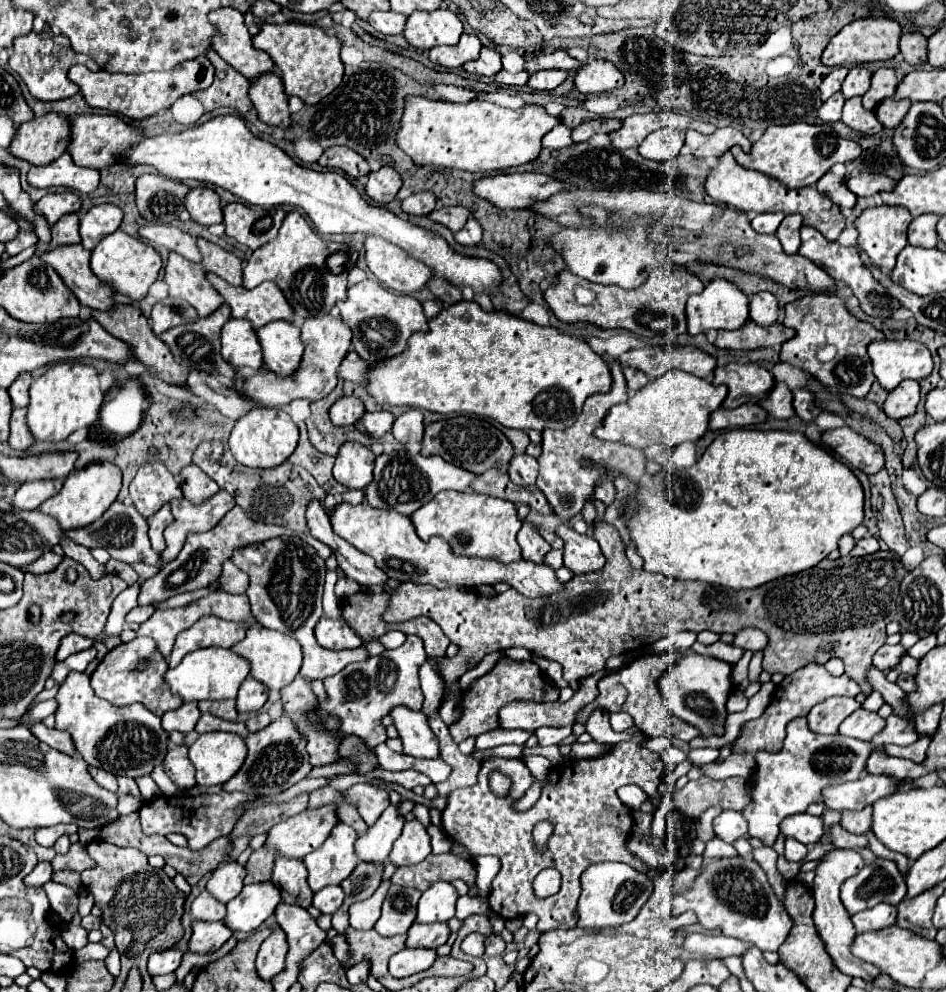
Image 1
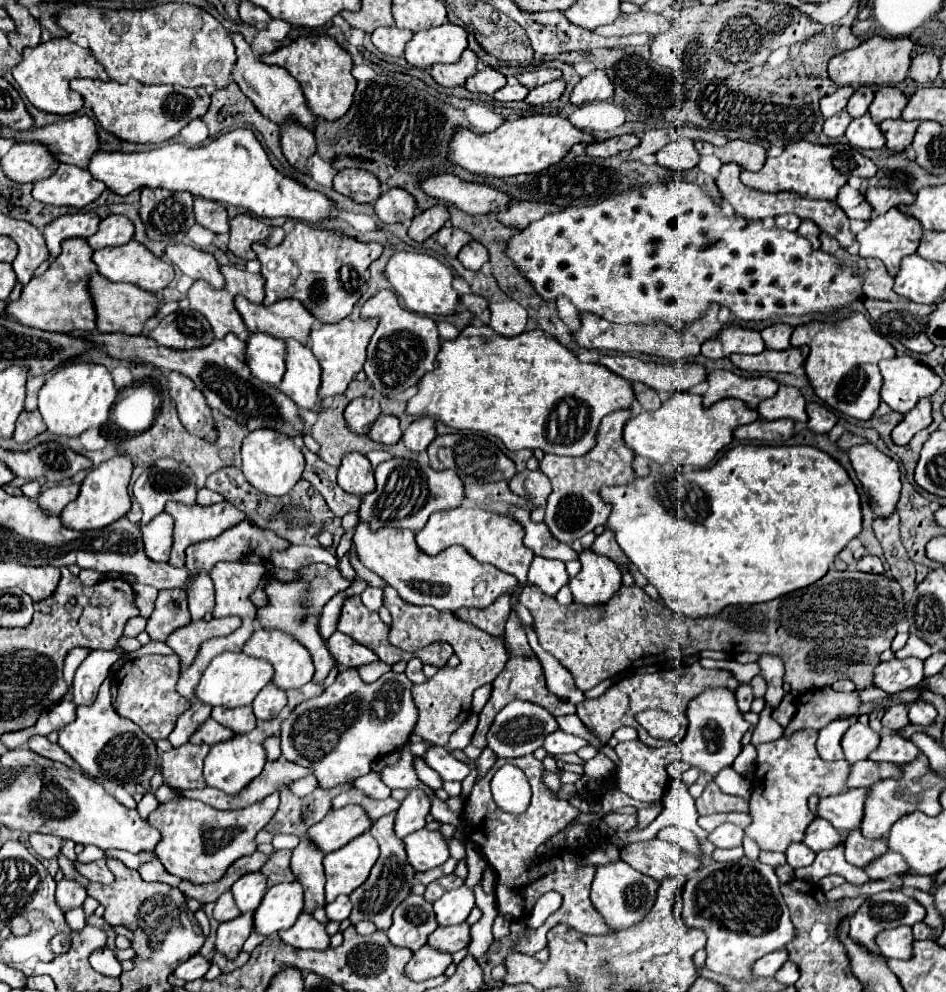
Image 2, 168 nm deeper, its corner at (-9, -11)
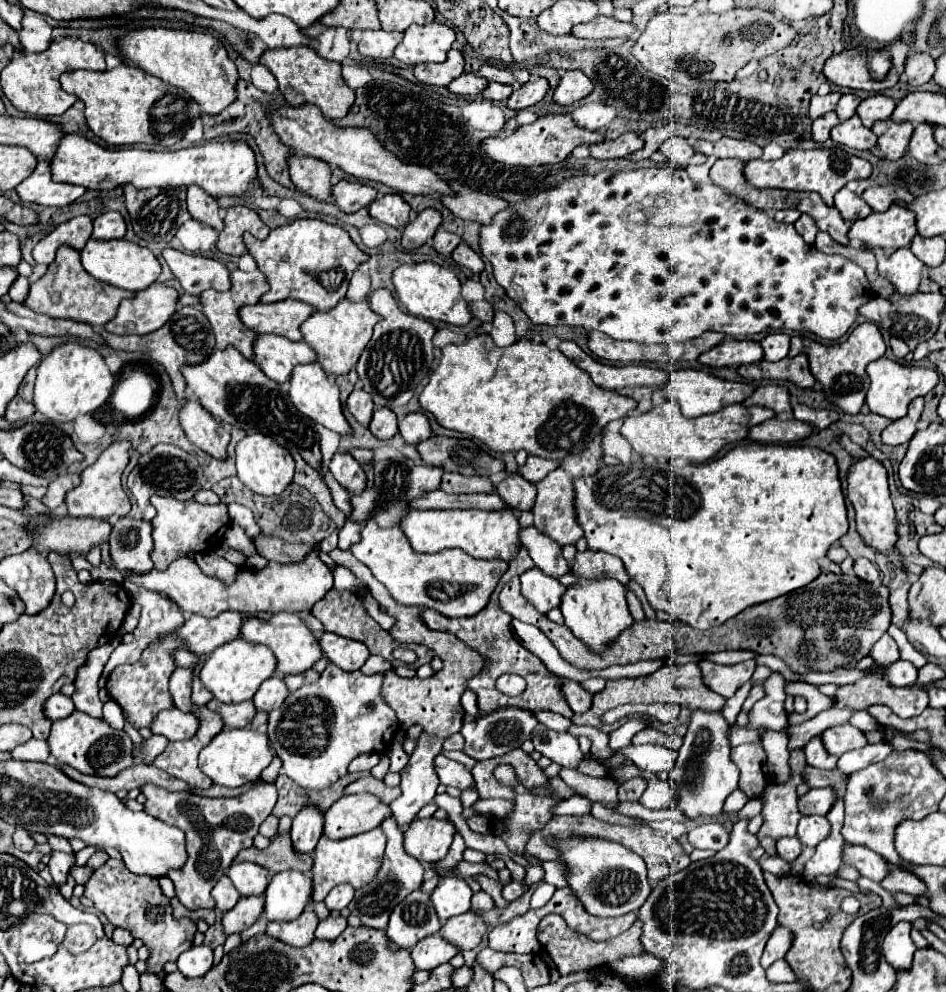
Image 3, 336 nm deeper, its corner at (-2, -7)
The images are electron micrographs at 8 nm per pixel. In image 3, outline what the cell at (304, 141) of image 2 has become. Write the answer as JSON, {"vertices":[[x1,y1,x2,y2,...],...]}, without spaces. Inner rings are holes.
{"vertices":[[291,156,289,172,293,184,307,192,319,202,329,202,331,196,331,168,323,160,313,160,307,156]]}

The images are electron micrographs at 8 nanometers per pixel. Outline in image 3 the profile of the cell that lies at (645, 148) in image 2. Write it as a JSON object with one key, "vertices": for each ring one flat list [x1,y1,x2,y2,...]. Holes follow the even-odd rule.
{"vertices":[[673,124,659,126,659,128,649,128,649,130,643,134,643,140,645,140,643,150,635,152,635,154,631,156,631,160,633,160,633,162,639,162,639,160,649,158,649,156,651,156,653,152,657,152,659,146,661,146,669,136,673,136,673,134,675,134,675,126,673,126]]}

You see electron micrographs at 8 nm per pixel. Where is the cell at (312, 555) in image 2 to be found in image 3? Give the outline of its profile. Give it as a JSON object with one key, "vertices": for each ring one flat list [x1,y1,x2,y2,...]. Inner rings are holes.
{"vertices":[[229,504,227,506,229,508,229,518,231,518,231,522,233,524,239,524,245,532,247,532,247,536,257,536,261,530,257,528,257,524,255,524,255,520,253,520,253,512,249,512,249,508,245,508,245,506,239,506,239,504]]}

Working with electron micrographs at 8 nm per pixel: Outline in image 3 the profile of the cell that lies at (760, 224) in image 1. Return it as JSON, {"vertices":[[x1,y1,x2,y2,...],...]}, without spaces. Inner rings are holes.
{"vertices":[[777,210,775,212,775,220,777,222,785,222,785,224,793,224,793,222,797,222,797,218,801,216,801,212,799,210]]}

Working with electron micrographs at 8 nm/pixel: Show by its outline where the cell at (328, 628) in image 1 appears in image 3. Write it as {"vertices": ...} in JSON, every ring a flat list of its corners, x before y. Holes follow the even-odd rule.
{"vertices":[[323,632,319,644,323,648,323,654,329,658,329,662,337,664,345,672,359,670,369,658,369,650,363,642,343,638,333,632]]}

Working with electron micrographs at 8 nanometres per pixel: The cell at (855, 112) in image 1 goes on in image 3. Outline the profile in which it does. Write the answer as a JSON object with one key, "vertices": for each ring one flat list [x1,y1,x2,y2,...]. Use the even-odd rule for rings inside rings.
{"vertices":[[853,116,833,128,831,140,855,150,869,150,875,146,877,136,869,128,865,128,857,116]]}

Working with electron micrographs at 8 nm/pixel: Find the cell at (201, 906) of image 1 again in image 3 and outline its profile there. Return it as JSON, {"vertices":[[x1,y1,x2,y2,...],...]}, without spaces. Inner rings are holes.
{"vertices":[[223,876,223,878,217,882,217,886,213,888,211,894,213,894,215,902,217,902,217,908,223,910,223,912,231,910,231,908,239,902,239,898,241,898,241,894,237,892,237,888,233,886,233,882,231,882,227,876]]}

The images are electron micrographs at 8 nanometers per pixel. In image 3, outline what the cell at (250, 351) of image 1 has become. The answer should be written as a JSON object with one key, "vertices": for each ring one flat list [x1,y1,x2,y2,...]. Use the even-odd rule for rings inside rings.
{"vertices":[[259,334,253,360,271,380,283,384,291,380,291,372,297,364,315,362,317,352,303,340,291,342,275,334]]}

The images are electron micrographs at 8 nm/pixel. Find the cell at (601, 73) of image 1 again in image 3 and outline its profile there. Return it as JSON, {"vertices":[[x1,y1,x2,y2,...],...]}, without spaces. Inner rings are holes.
{"vertices":[[571,70,561,76,561,82,553,92,553,102,561,106,569,106,585,98,591,90,593,90,593,82,589,82,587,76,581,74,579,70]]}

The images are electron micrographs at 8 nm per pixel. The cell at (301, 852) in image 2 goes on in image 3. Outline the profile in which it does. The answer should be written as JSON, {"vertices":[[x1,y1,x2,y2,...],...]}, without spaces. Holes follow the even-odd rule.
{"vertices":[[307,804,295,818,291,826,291,840,297,852,313,852,317,846,319,836,323,834,323,810,319,810,315,804]]}

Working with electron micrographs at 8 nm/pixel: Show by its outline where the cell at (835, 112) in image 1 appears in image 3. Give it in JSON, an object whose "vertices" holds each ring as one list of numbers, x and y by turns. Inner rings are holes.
{"vertices":[[829,112,829,114,823,114,821,118,813,120,813,140,815,142,825,142,829,140,829,132,833,126,839,124,839,118,835,112]]}

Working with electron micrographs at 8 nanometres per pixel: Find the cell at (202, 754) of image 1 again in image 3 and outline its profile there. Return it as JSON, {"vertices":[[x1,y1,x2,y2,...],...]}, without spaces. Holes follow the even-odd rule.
{"vertices":[[237,728,237,730,223,730,219,732,199,754,199,768,205,772,213,784,237,788,247,782,255,782,261,778,261,772,271,764,273,754,269,750,267,736,249,730,249,728]]}

